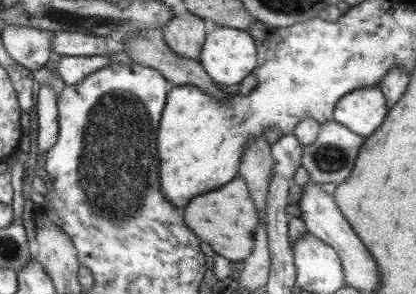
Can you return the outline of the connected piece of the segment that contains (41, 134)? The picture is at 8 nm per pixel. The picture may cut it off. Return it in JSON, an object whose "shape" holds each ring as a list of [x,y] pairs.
{"shape":[[[42,84],[36,97],[36,147],[44,155],[57,140],[58,118],[54,88]]]}

